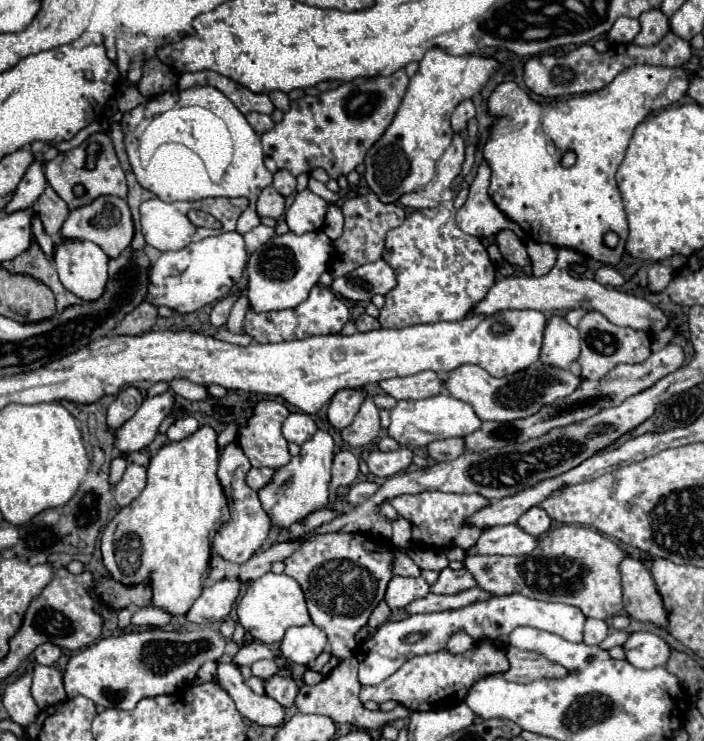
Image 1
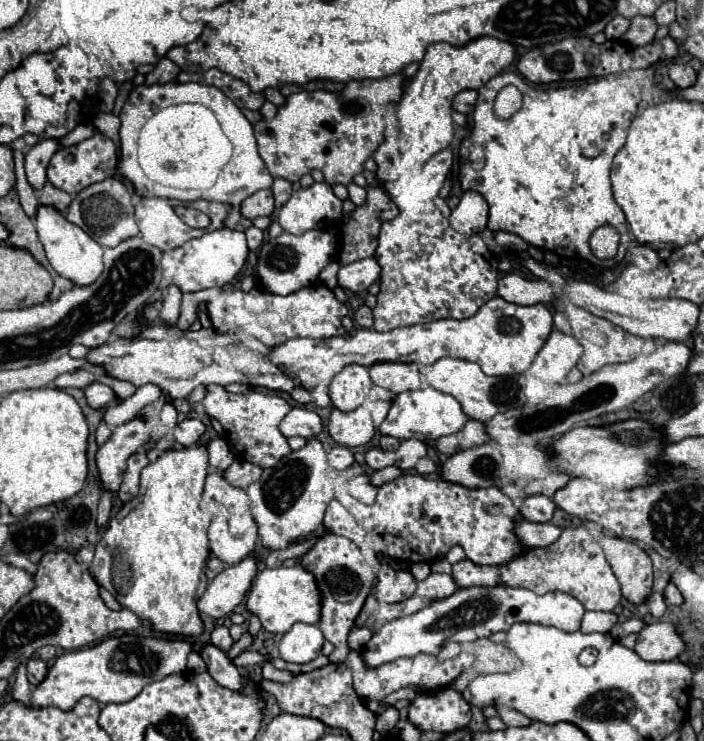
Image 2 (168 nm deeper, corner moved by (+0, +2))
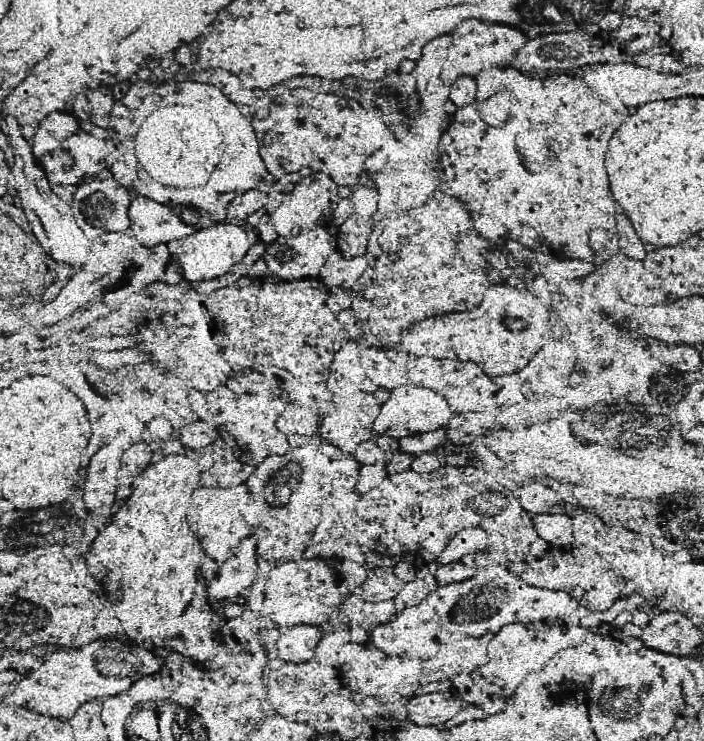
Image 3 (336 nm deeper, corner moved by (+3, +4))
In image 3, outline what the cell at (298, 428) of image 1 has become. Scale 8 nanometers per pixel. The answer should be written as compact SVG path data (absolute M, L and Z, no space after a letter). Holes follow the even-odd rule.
M287 403L283 413L277 417L277 429L283 431L285 435L305 435L313 437L317 431L317 421L315 415L297 403Z

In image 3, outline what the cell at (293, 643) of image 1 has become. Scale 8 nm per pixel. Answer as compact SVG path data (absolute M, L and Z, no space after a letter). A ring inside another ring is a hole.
M295 625L283 627L281 637L277 641L279 659L287 663L301 663L313 655L313 649L319 643L317 629L311 625Z

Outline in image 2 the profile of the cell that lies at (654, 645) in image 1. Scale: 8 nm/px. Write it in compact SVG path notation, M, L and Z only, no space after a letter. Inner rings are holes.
M658 621L646 625L638 633L634 649L646 661L672 661L686 649L686 645L672 623Z

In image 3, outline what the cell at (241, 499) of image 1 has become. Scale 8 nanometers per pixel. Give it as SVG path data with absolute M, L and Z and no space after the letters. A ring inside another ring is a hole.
M199 485L193 487L191 491L191 499L189 503L185 505L185 511L187 511L187 519L189 519L189 525L191 529L195 531L197 539L201 541L205 553L215 559L217 563L223 563L225 559L233 557L235 551L237 551L237 545L239 541L249 535L249 527L243 519L243 515L237 511L235 507L235 501L233 501L233 495L231 495L231 489L221 489L221 487L205 487L205 485Z

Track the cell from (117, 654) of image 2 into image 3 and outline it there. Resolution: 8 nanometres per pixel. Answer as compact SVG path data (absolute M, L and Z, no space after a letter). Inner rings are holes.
M105 637L77 649L57 649L45 663L25 675L3 703L9 709L29 709L57 719L71 719L87 701L103 701L127 691L137 679L161 669L159 659L133 639Z

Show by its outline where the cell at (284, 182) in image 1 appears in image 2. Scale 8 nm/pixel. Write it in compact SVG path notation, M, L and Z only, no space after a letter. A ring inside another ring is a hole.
M274 179L272 193L274 193L274 205L276 205L276 209L280 209L292 195L292 183L284 181L284 179Z

